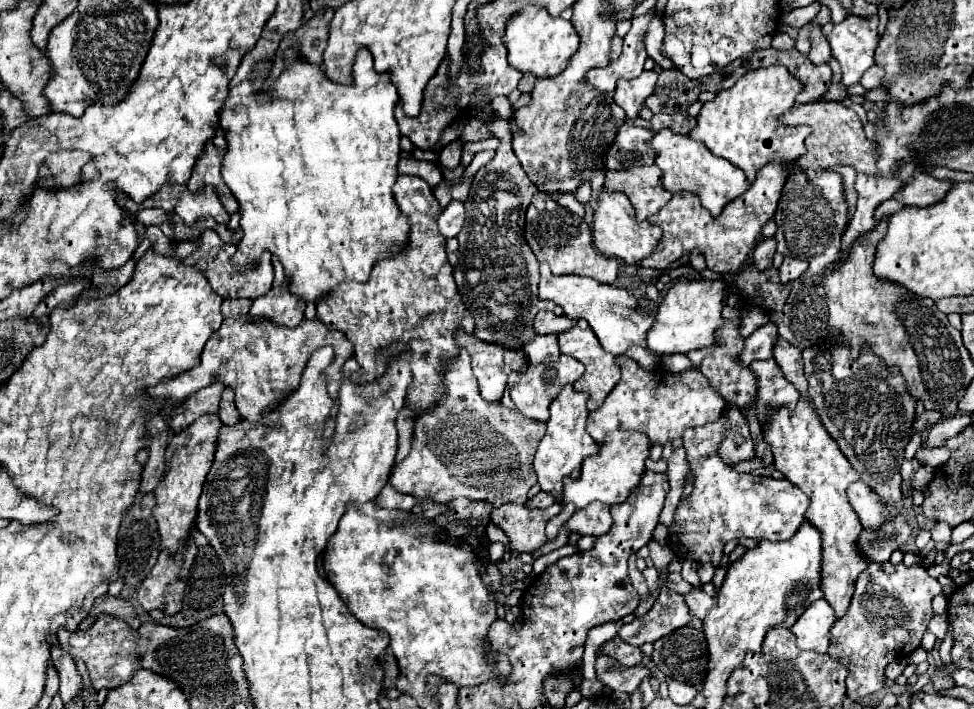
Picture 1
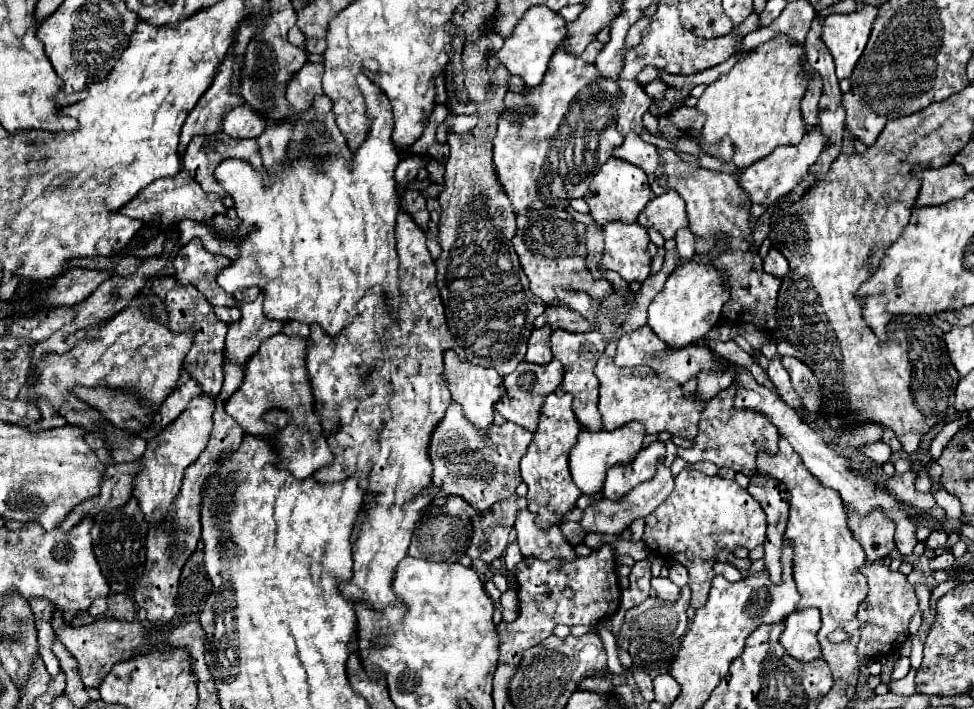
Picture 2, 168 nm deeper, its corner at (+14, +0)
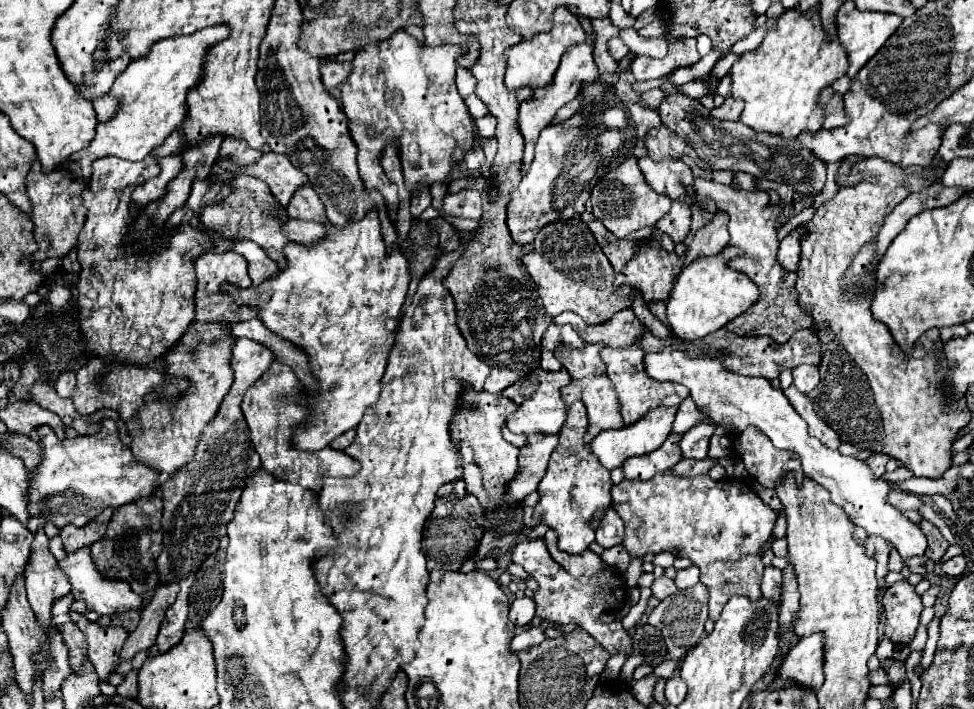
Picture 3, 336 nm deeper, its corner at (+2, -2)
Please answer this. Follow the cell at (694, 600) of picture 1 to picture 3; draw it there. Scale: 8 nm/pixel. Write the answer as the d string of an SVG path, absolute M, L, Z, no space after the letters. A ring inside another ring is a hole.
M660 576L660 578L654 580L654 584L650 586L650 590L652 590L652 596L654 596L654 598L664 600L668 594L674 594L674 592L676 592L676 584L674 584L674 580L668 578L668 576Z

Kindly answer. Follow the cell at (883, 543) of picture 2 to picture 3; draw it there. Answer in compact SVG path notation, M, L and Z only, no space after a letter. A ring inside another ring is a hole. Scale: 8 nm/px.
M868 538L868 542L866 542L866 554L878 562L876 578L882 580L888 574L888 554L890 554L890 546L884 540L880 540L880 538Z

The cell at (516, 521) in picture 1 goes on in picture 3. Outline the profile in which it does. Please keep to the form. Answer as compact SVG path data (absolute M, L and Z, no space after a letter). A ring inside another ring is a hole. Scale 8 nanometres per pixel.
M556 530L546 532L546 542L548 542L548 552L552 558L572 576L598 576L604 570L604 562L600 556L596 556L592 550L586 550L584 554L564 554L558 550L558 534Z

